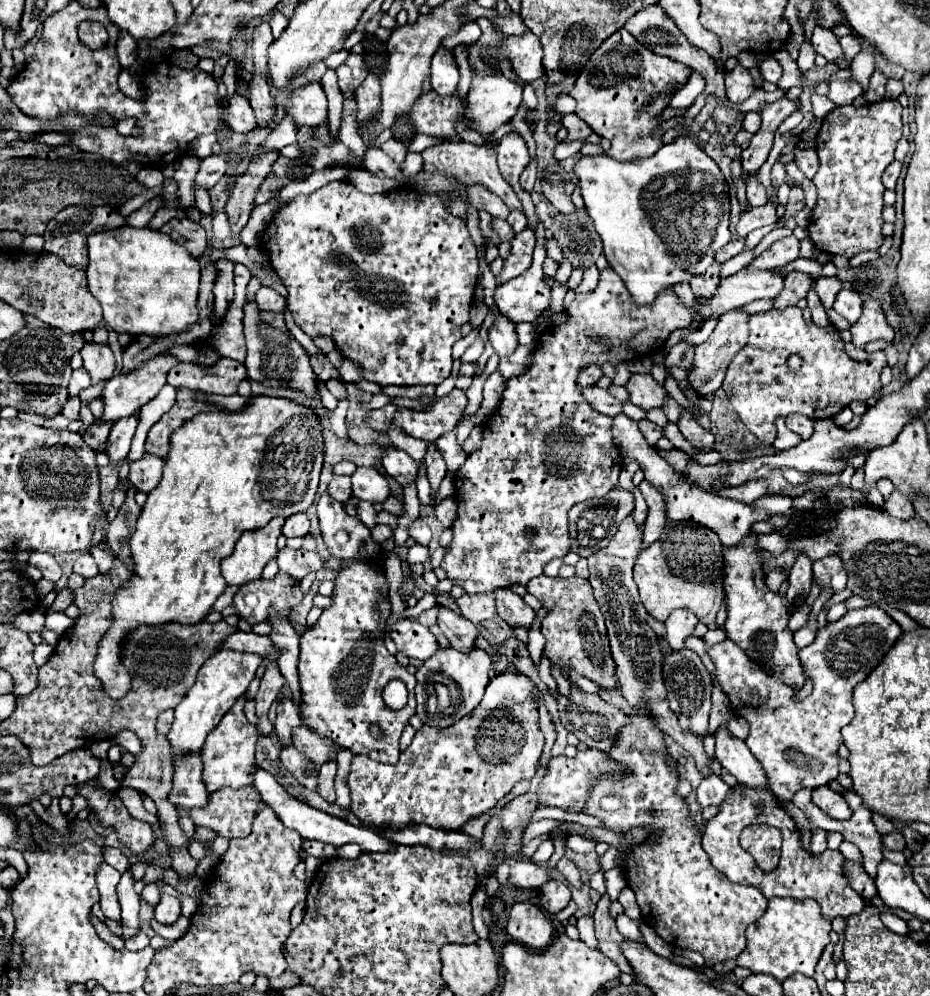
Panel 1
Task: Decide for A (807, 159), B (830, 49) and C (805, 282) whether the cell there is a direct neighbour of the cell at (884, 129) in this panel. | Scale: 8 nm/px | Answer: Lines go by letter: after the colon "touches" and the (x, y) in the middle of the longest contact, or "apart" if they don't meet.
A: touches (818, 163)
B: apart
C: apart

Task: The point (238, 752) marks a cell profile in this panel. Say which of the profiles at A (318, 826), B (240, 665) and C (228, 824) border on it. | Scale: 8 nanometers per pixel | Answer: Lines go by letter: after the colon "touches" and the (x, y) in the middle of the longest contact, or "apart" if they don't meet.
A: touches (252, 774)
B: touches (220, 719)
C: touches (230, 787)

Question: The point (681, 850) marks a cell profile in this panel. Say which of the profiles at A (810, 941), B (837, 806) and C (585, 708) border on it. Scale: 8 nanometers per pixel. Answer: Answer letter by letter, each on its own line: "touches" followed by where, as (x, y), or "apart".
A: touches (749, 925)
B: apart
C: touches (618, 734)

